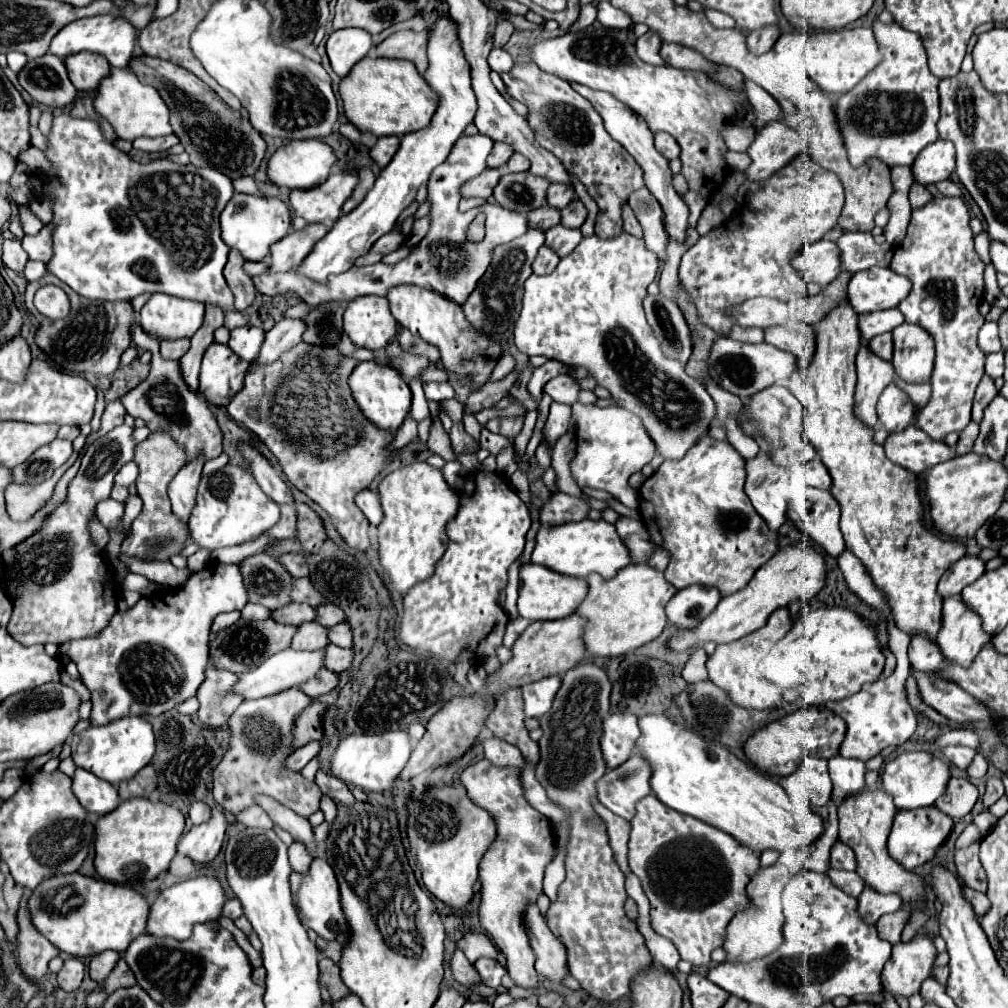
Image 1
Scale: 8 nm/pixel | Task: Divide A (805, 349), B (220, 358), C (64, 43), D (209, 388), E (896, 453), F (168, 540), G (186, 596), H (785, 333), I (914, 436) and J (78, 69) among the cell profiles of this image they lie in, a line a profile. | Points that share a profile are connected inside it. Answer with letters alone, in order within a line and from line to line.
A H
B D
C
E I
F
G
J

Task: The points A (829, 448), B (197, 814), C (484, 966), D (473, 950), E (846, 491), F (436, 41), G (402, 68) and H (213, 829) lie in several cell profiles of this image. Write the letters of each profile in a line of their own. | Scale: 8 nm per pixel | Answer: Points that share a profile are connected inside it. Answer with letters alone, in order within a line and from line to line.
A E
B
C
D
F
G
H

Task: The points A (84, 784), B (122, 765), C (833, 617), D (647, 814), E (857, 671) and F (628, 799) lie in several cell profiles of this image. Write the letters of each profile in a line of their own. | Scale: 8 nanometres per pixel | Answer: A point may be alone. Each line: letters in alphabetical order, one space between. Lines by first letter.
A
B
C E
D
F

